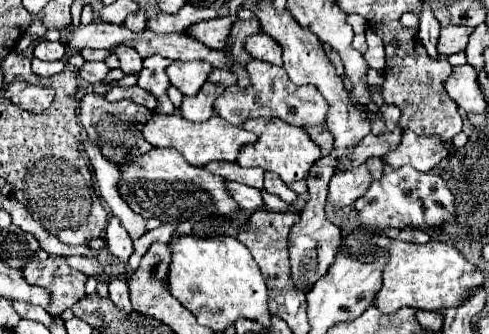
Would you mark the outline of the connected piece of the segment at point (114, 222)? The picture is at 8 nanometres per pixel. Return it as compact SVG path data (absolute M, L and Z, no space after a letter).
M111 216L109 219L105 230L105 239L110 252L122 261L127 262L134 252L133 241L115 216Z

